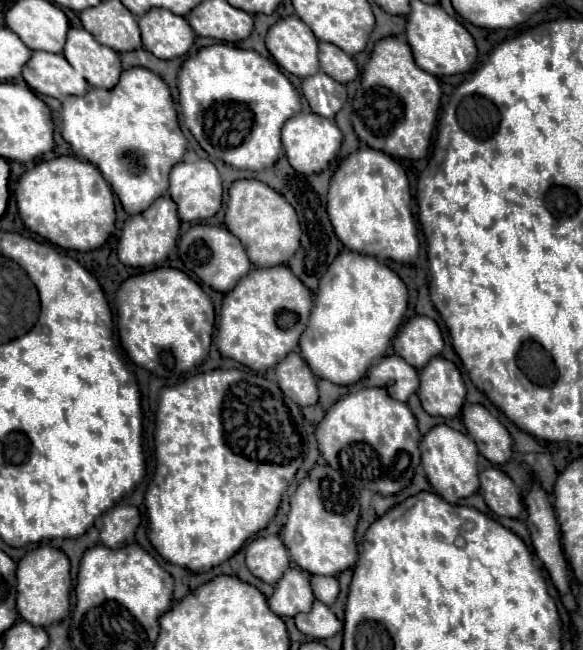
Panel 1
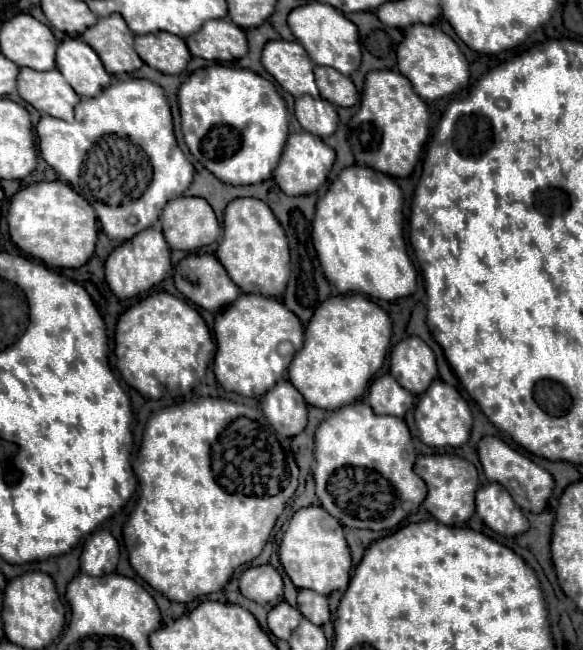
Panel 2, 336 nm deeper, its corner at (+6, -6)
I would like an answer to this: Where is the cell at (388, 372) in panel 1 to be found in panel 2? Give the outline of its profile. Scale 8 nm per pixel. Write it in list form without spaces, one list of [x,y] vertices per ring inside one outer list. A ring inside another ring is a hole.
[[[382,374],[370,384],[368,390],[368,404],[376,414],[390,414],[390,416],[404,416],[414,406],[414,394],[402,390],[392,374]]]

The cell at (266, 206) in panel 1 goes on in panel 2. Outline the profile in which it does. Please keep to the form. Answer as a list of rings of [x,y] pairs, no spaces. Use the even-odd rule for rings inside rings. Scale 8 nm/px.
[[[236,198],[226,206],[224,232],[216,258],[226,266],[226,272],[242,292],[282,298],[282,290],[290,276],[290,250],[286,234],[266,202],[258,198]]]

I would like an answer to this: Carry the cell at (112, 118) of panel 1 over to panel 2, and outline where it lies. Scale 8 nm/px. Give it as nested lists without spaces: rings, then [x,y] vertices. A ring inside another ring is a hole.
[[[120,80],[108,86],[100,96],[80,100],[80,104],[76,106],[74,122],[66,122],[54,116],[42,116],[36,132],[42,158],[58,172],[60,178],[64,178],[64,182],[68,182],[94,206],[102,230],[112,240],[126,240],[138,234],[138,230],[154,226],[166,202],[178,194],[184,194],[184,190],[192,182],[194,166],[176,142],[172,114],[164,90],[150,80]]]

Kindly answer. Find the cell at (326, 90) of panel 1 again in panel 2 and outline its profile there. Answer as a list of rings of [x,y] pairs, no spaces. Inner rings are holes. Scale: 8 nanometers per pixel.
[[[310,94],[296,98],[296,118],[306,132],[320,138],[328,138],[338,126],[334,104],[324,98],[312,98]]]

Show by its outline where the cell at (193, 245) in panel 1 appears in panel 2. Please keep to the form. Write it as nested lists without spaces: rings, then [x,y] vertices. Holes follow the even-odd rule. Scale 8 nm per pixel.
[[[190,254],[182,258],[174,268],[174,284],[192,304],[206,308],[208,312],[222,310],[222,306],[228,306],[240,294],[240,288],[230,280],[226,268],[214,254]]]

